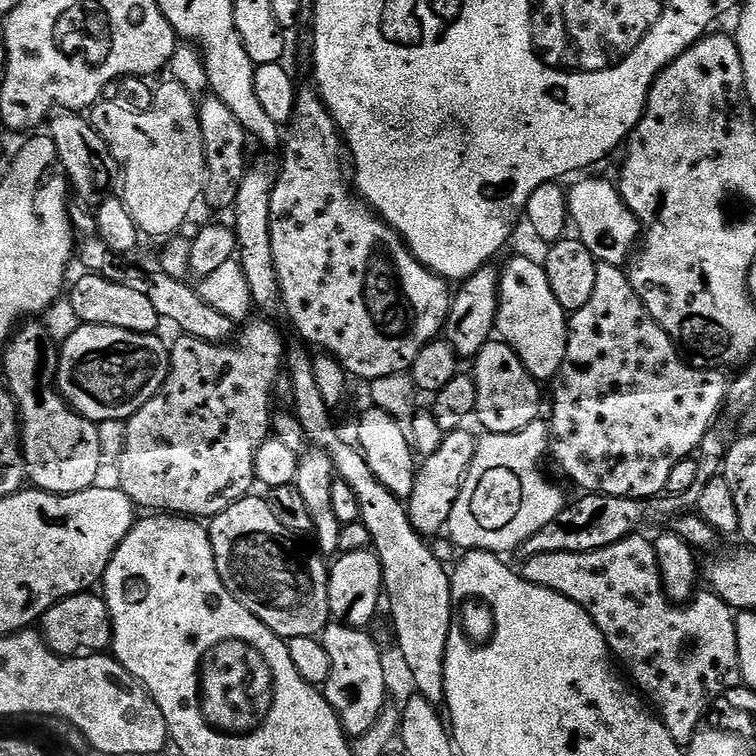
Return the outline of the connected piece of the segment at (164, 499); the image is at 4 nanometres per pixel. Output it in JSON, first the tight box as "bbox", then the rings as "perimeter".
{"bbox":[118,319,286,518],"perimeter":[[[249,319],[239,329],[240,344],[236,344],[237,342],[211,344],[183,334],[177,335],[176,341],[171,341],[166,382],[162,382],[158,394],[154,394],[154,398],[150,398],[150,402],[146,402],[146,406],[142,406],[142,410],[138,410],[130,417],[124,429],[124,449],[118,461],[118,467],[120,467],[118,487],[132,499],[133,504],[141,509],[148,508],[144,510],[151,510],[156,514],[179,514],[185,518],[211,518],[222,514],[222,510],[226,510],[231,504],[238,502],[243,496],[247,496],[253,491],[252,484],[257,483],[255,458],[259,448],[270,438],[270,425],[274,415],[273,388],[286,364],[286,348],[285,345],[280,345],[279,334],[272,332],[272,324],[268,321],[271,319],[256,319]]]}

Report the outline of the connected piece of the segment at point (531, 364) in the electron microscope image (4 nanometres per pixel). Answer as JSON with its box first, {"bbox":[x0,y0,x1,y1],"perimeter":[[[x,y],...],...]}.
{"bbox":[496,256,568,382],"perimeter":[[[516,256],[508,265],[503,266],[500,275],[500,305],[496,315],[496,332],[499,339],[509,344],[518,354],[522,366],[538,382],[555,381],[560,372],[562,362],[566,358],[568,345],[568,322],[564,308],[558,306],[558,298],[554,298],[554,290],[550,290],[550,278],[546,278],[543,263],[539,259],[531,260],[528,256]]]}

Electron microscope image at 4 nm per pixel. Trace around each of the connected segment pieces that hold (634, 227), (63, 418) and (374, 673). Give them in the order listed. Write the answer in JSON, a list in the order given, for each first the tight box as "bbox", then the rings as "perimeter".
[{"bbox":[567,180,642,265],"perimeter":[[[580,180],[573,188],[567,189],[567,194],[568,215],[574,232],[576,228],[575,235],[584,243],[586,250],[590,250],[599,263],[627,265],[637,247],[642,222],[626,206],[619,187],[608,180]]]},{"bbox":[2,322,106,494],"perimeter":[[[24,322],[13,331],[9,342],[2,349],[4,356],[4,376],[8,389],[16,400],[16,410],[20,413],[20,442],[24,446],[24,461],[28,467],[31,487],[41,488],[54,494],[74,494],[93,487],[100,476],[100,463],[106,457],[100,445],[100,429],[91,420],[80,416],[60,395],[54,381],[56,367],[60,361],[57,341],[50,338],[42,322]]]},{"bbox":[322,622,388,737],"perimeter":[[[339,622],[329,623],[324,629],[322,643],[326,654],[330,654],[330,678],[322,686],[324,696],[338,714],[345,736],[362,737],[378,722],[386,706],[388,680],[384,677],[384,660],[380,657],[381,645],[371,631]]]}]

